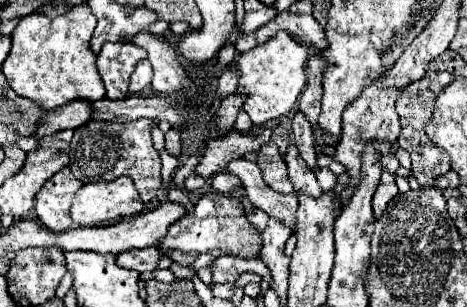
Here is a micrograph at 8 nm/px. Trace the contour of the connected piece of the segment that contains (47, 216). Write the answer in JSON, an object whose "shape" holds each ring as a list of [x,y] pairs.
{"shape":[[[62,167],[56,175],[52,175],[42,189],[36,193],[36,215],[52,231],[66,231],[72,225],[70,219],[70,205],[74,193],[84,183],[76,179],[70,167]]]}

